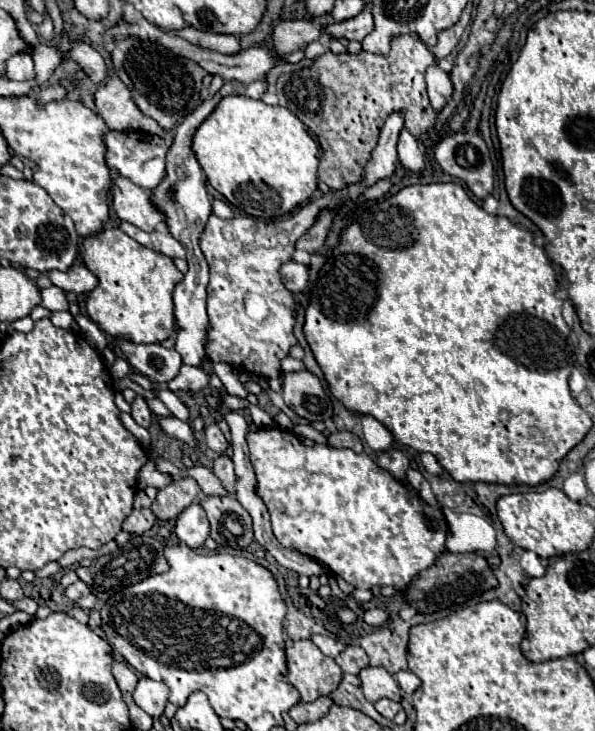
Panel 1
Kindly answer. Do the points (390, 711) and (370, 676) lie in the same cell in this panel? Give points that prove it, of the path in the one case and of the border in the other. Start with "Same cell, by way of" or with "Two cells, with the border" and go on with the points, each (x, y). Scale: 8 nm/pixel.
Two cells, with the border (374, 704), (377, 703), (377, 701), (380, 701), (381, 699), (390, 699), (391, 701), (401, 702)

